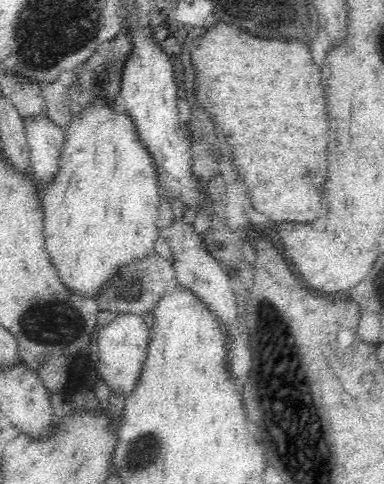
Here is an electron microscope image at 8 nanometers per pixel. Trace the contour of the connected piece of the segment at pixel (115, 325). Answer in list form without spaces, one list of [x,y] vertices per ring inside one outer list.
[[[120,314],[110,324],[103,325],[97,331],[97,348],[99,350],[99,364],[97,371],[101,380],[114,394],[123,395],[125,398],[134,392],[144,362],[146,362],[149,345],[150,331],[144,319],[137,314]]]

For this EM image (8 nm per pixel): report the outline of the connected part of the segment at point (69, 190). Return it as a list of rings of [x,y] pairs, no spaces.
[[[96,101],[93,105],[88,105],[84,108],[80,116],[73,117],[65,132],[65,141],[59,160],[59,171],[53,181],[44,187],[43,193],[45,250],[48,251],[49,260],[52,262],[53,267],[56,268],[58,280],[64,283],[71,292],[83,298],[97,301],[102,296],[102,292],[106,290],[105,286],[122,272],[122,268],[126,268],[126,266],[130,266],[130,264],[134,264],[138,260],[146,260],[146,258],[150,258],[155,253],[155,243],[160,237],[159,229],[156,226],[160,194],[158,194],[156,173],[154,173],[154,161],[152,161],[148,149],[142,145],[142,141],[138,140],[136,127],[134,127],[130,115],[119,107],[106,107],[104,103]]]

